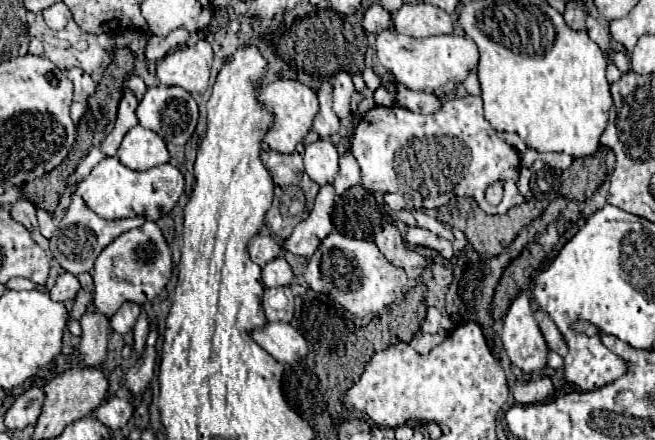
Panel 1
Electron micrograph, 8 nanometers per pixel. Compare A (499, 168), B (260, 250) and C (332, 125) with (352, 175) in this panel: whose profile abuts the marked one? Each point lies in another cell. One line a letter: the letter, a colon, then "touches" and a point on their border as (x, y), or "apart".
A: touches (358, 164)
B: apart
C: apart

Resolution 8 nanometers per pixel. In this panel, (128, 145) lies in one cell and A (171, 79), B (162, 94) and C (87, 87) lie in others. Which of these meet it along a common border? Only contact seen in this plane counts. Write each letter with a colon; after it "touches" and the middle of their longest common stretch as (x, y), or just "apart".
A: apart
B: touches (156, 133)
C: apart

